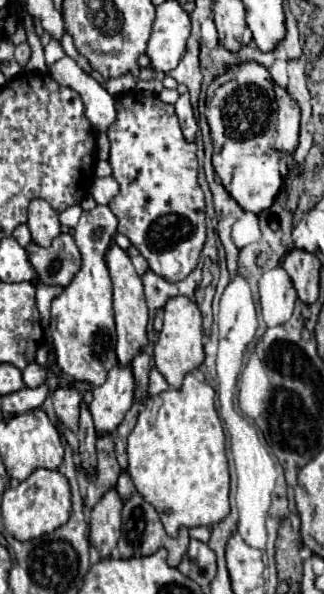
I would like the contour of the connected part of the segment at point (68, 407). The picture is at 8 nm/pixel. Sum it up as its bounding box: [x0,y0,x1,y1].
[53,385,83,433]

